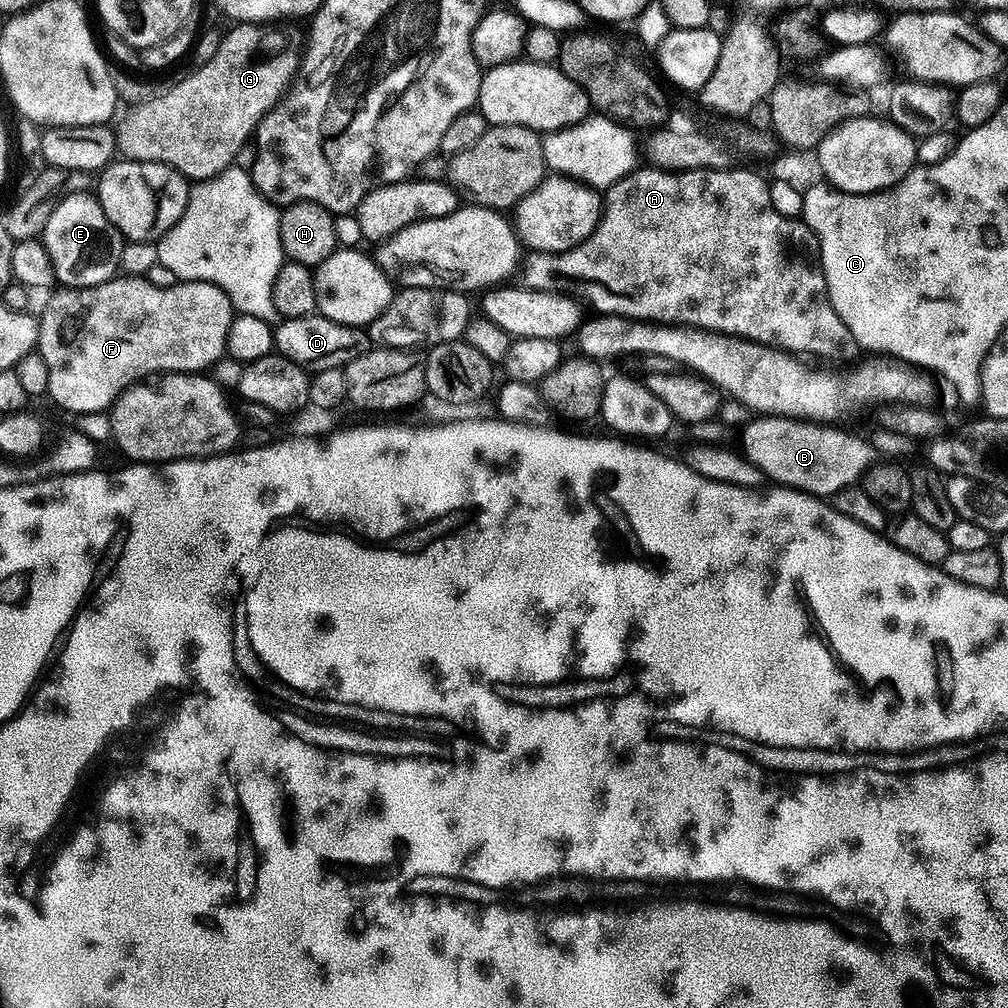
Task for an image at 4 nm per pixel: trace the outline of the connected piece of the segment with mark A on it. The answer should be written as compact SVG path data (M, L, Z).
M651 166L637 167L629 176L624 176L618 182L611 184L603 193L598 226L581 244L565 252L529 251L519 265L518 276L524 279L521 280L523 287L539 292L563 292L573 298L579 298L585 305L593 304L597 313L606 316L629 316L632 320L725 332L728 336L742 336L745 340L768 344L771 348L783 348L785 352L803 354L805 357L844 356L854 348L854 341L850 330L846 330L842 318L838 318L828 297L826 278L820 265L820 242L803 219L783 216L778 214L778 210L774 210L774 206L770 206L768 186L769 181L763 180L758 173L747 172L746 169L735 166L727 170L699 168L685 172L663 172L661 168Z

